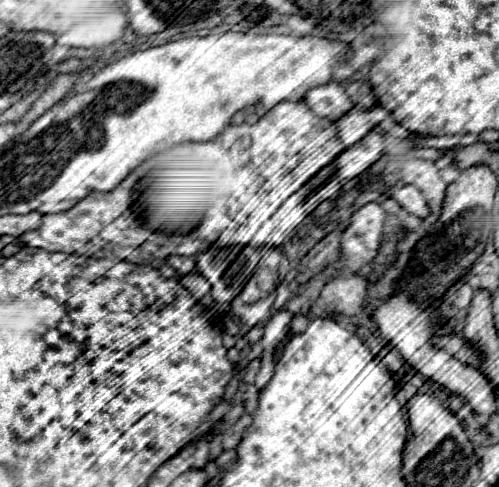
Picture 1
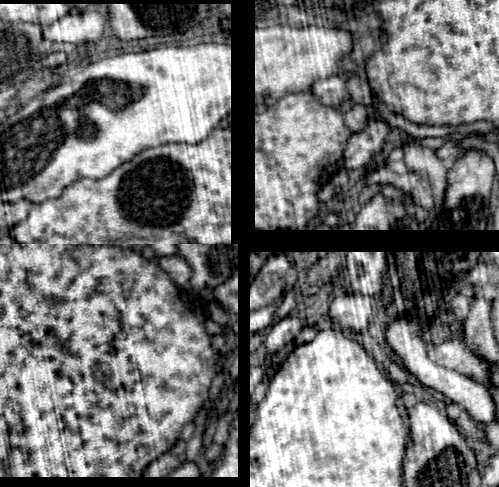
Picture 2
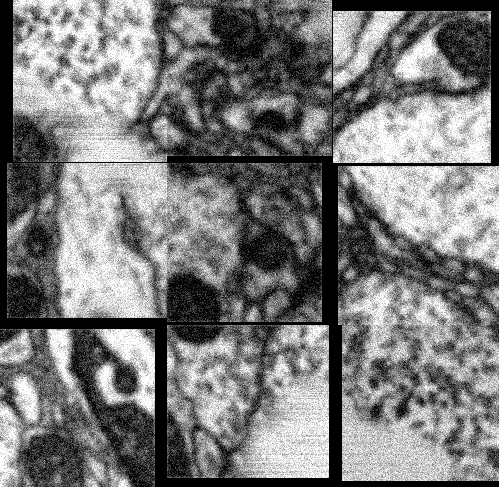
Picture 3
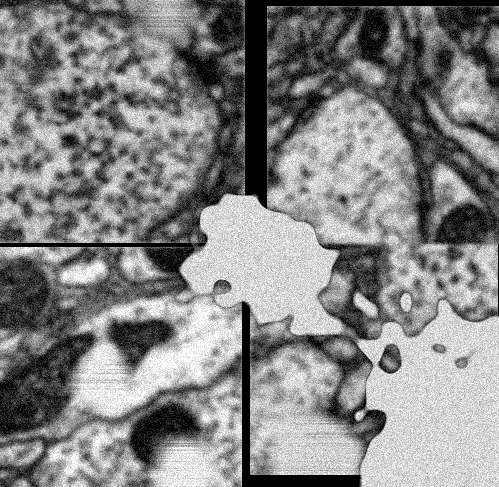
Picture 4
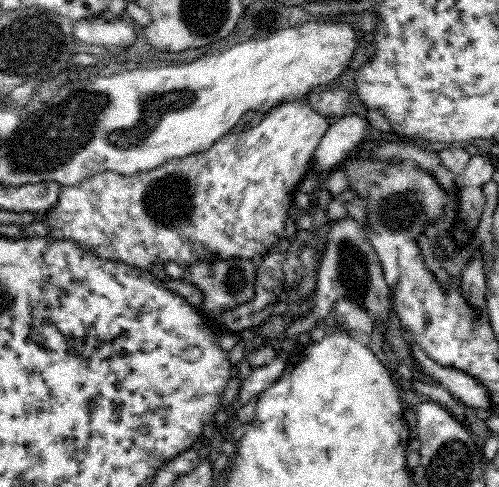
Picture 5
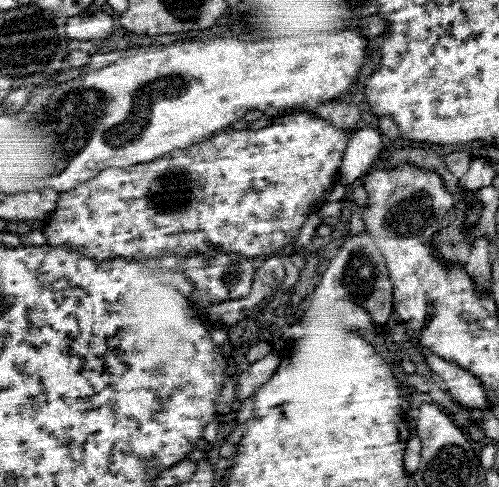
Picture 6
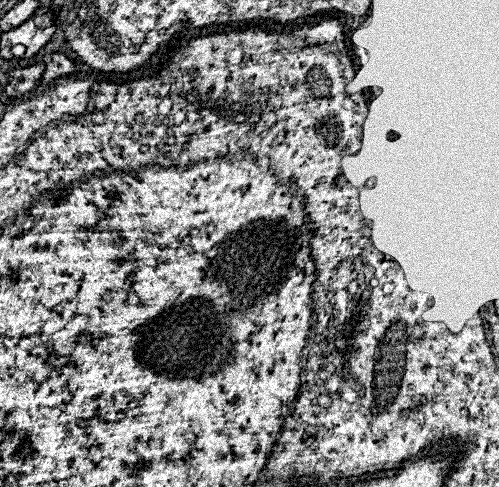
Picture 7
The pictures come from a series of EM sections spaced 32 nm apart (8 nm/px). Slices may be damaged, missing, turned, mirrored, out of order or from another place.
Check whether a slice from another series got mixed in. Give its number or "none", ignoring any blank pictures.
7

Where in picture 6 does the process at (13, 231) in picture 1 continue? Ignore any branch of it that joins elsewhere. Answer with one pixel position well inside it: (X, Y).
(41, 204)

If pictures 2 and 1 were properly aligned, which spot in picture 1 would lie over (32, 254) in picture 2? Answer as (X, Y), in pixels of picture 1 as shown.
(44, 267)

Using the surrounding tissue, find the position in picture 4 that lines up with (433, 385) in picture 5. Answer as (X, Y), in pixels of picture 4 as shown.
(450, 144)

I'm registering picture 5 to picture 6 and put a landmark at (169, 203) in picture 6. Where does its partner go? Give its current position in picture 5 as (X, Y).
(166, 211)

